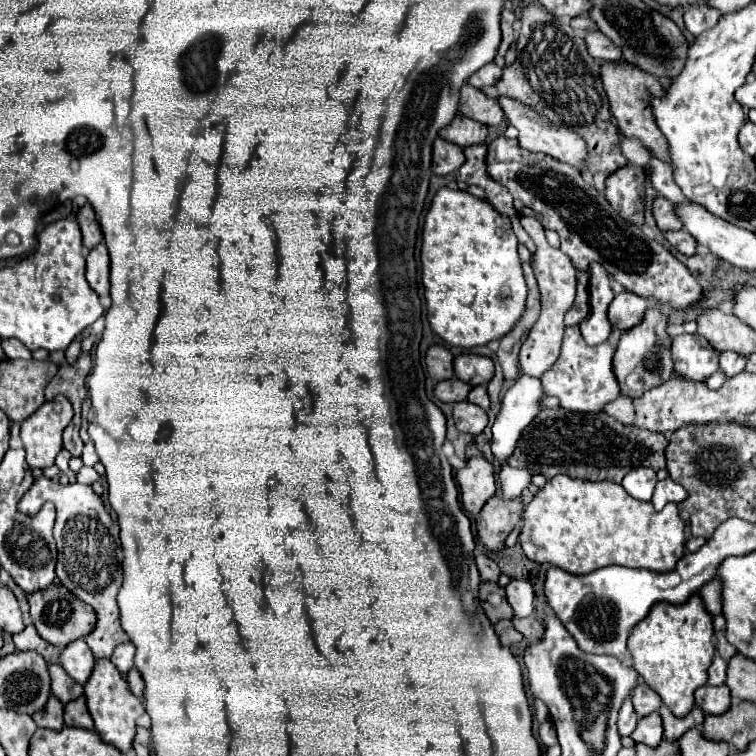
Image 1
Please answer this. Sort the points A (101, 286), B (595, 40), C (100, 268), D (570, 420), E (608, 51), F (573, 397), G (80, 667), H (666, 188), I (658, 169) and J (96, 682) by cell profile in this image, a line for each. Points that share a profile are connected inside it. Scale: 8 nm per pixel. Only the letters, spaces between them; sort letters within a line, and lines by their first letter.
A C
B E
D
F
G
H I
J

